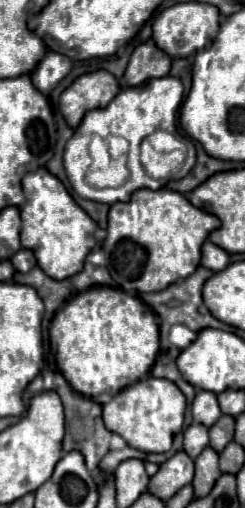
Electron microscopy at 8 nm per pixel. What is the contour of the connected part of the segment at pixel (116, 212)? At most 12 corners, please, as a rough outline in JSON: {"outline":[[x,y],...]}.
{"outline":[[180,192],[108,212],[106,268],[126,292],[190,276],[220,226]]}

